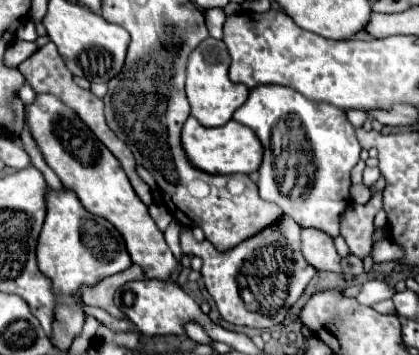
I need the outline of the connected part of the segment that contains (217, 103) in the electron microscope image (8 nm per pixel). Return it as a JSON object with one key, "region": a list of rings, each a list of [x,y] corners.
{"region":[[[207,37],[189,57],[187,63],[187,83],[185,83],[185,91],[187,91],[187,99],[191,103],[191,115],[205,127],[219,127],[225,125],[235,109],[239,109],[249,95],[249,89],[245,85],[237,85],[227,77],[227,69],[229,69],[229,53],[223,41],[217,41],[213,37]]]}

